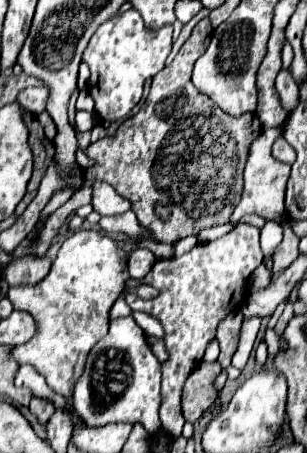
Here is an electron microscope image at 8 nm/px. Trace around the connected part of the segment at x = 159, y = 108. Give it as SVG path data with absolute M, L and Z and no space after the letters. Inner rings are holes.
M206 16L194 26L190 38L184 42L184 46L180 48L172 64L154 76L150 94L142 104L142 108L138 110L138 114L124 120L118 126L114 136L104 136L102 140L90 144L84 150L84 154L90 160L94 160L94 164L84 170L86 182L78 190L78 194L74 194L60 210L56 210L46 220L46 226L42 226L42 246L38 246L38 256L46 254L54 236L68 222L68 216L72 216L76 208L92 202L94 180L112 184L114 190L120 196L128 198L130 202L142 202L142 226L150 228L154 238L158 238L164 244L172 244L178 238L192 236L204 228L212 228L228 222L230 210L238 204L238 198L242 194L242 172L246 164L246 150L250 142L258 138L258 134L262 132L262 124L250 112L238 118L224 114L218 106L214 106L214 102L210 102L210 98L206 98L206 94L194 88L190 80L192 66L206 52L206 46L210 44L210 36L212 36L212 24L210 24L210 18Z

